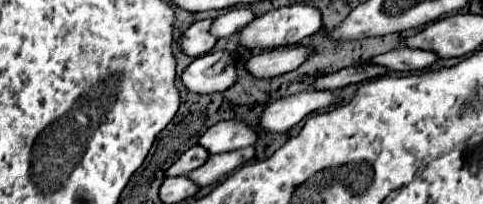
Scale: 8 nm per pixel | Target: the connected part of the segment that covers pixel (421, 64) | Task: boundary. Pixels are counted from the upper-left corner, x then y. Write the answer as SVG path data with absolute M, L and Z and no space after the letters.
M400 46L396 50L386 52L386 54L374 56L368 62L370 64L386 66L388 70L394 70L394 72L414 72L414 70L430 68L436 60L438 60L438 56L432 54L432 52L428 52L428 50L416 50L416 48Z

